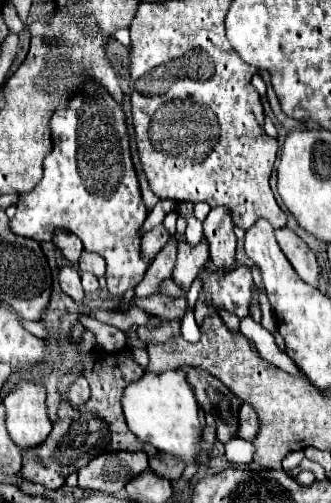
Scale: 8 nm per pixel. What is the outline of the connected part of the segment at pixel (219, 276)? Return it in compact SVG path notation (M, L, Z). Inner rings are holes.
M237 264L231 270L211 270L203 274L203 286L199 292L199 300L195 304L195 320L201 326L207 316L219 314L219 310L227 310L239 318L249 316L249 306L255 298L255 282L251 276L251 268L245 264Z

